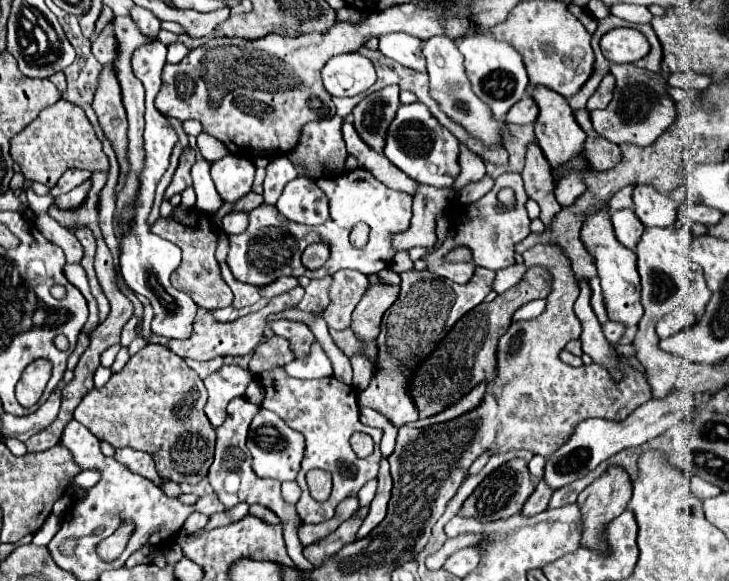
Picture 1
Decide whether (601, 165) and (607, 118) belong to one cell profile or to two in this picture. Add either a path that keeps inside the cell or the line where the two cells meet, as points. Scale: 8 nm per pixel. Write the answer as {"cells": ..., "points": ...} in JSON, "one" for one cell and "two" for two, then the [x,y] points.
{"cells":"two","points":[[590,112],[590,119],[594,129],[604,139],[608,139],[608,141],[620,146]]}

